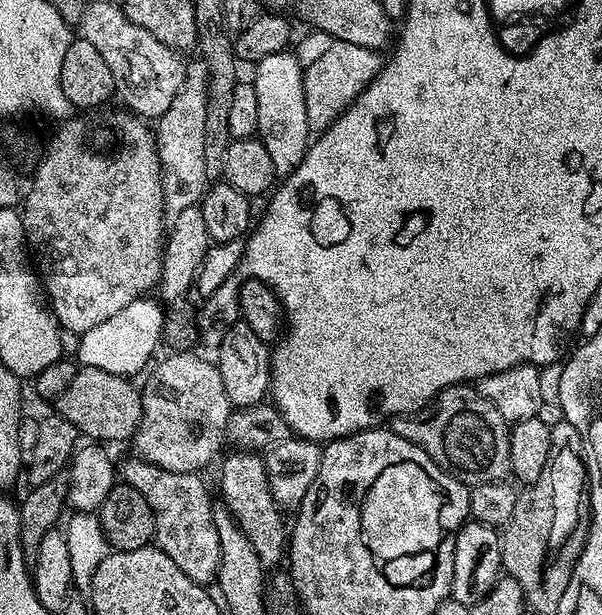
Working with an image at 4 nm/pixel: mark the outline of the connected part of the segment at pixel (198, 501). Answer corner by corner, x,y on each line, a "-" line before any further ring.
137,456
128,457
124,465
118,466
117,477
122,484
133,487
133,491
141,491
145,503
149,503
155,512
154,544
169,555
169,559
173,559
173,563
177,563
177,567
181,567
181,571
185,571
196,585
206,586
207,581
214,582
219,571
221,543
215,530
213,504
202,476
199,473
165,471
165,467
151,465

